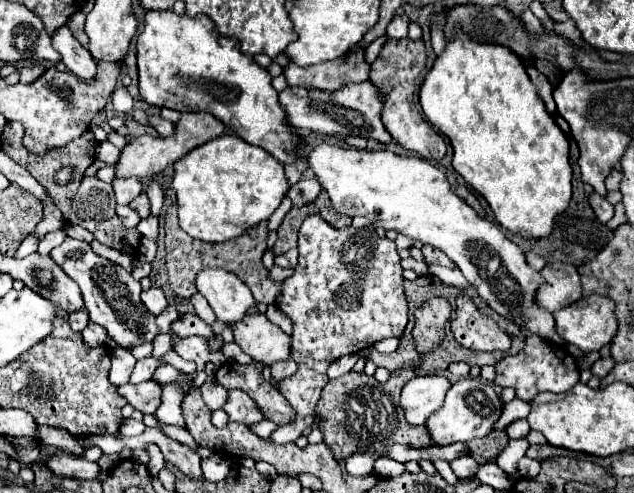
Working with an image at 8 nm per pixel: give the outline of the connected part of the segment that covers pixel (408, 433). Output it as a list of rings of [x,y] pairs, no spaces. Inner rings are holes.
[[[401,367],[391,373],[387,383],[377,383],[375,377],[365,373],[347,373],[325,385],[325,391],[317,403],[317,423],[323,433],[323,443],[333,451],[337,461],[347,459],[353,453],[371,453],[375,459],[385,457],[389,449],[399,443],[405,447],[429,447],[429,431],[425,427],[413,427],[401,411],[401,389],[415,377],[417,367]]]

